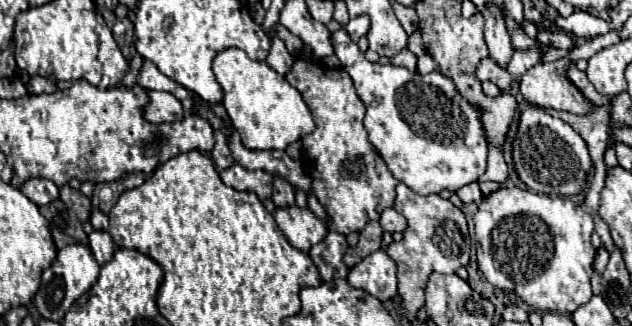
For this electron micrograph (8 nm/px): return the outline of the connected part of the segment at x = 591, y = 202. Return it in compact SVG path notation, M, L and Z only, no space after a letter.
M610 104L608 106L598 106L592 114L586 114L586 116L558 112L558 110L552 110L552 108L540 108L540 110L546 110L548 114L562 118L564 122L568 122L586 140L586 144L590 148L592 162L594 162L594 176L592 176L590 190L586 192L586 200L582 202L582 208L592 214L594 224L596 224L596 232L602 238L602 246L612 252L614 242L612 242L610 230L606 228L606 222L598 214L598 208L600 208L600 192L602 192L604 182L606 182L604 150L606 150L606 144L608 144L608 130L610 130L608 128L608 110L610 110Z

